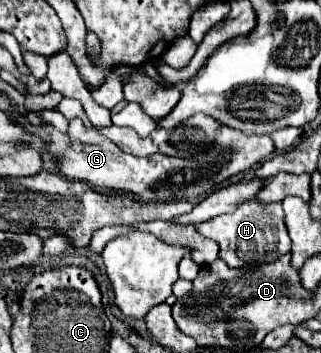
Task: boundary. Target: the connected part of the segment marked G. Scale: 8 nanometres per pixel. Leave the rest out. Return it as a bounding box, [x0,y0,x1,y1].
[57,119,275,203]

